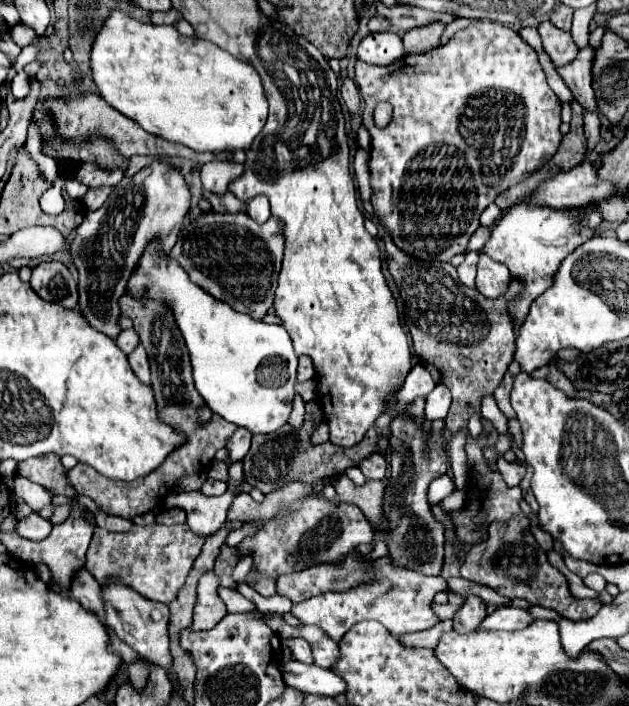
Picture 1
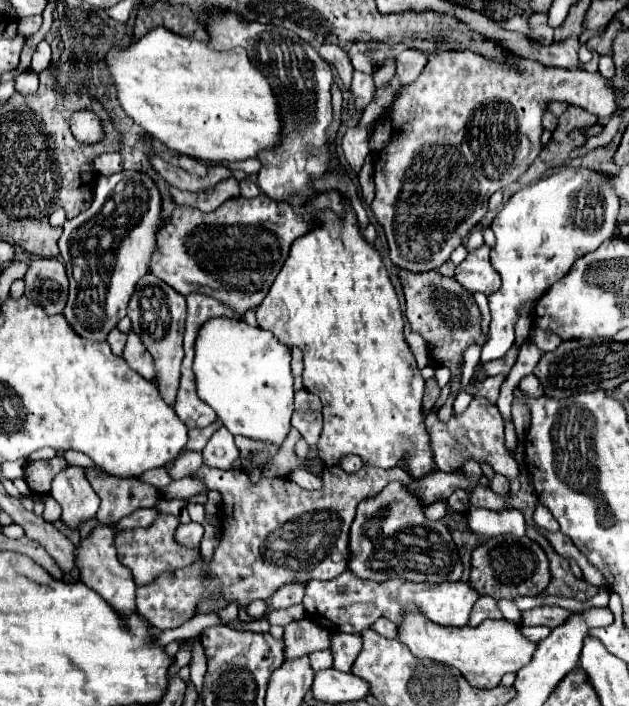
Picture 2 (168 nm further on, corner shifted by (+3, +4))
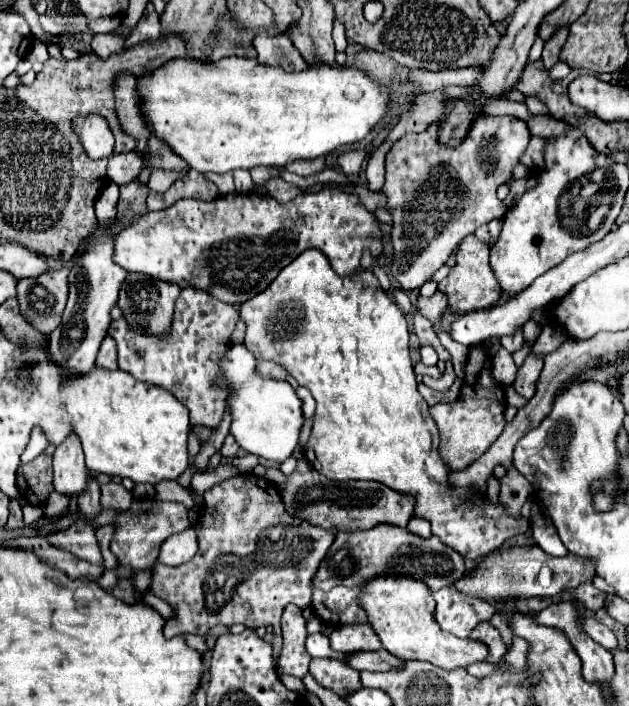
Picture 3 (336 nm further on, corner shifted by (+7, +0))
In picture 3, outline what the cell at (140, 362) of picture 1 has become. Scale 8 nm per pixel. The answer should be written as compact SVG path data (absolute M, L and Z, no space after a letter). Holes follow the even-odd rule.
M186 287L182 289L172 319L172 335L156 339L154 335L134 331L126 319L112 321L108 333L118 343L118 367L130 373L134 379L158 385L170 391L184 407L190 411L192 425L206 425L216 429L224 417L224 397L222 389L216 389L218 377L218 359L230 347L230 335L238 323L240 315L236 307L218 301L202 289Z

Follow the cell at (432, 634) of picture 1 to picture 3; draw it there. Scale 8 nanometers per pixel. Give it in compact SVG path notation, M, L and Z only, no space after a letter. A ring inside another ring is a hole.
M364 623L364 625L344 625L330 633L330 647L334 651L342 653L354 653L354 651L376 651L380 649L380 639L376 637L376 631Z

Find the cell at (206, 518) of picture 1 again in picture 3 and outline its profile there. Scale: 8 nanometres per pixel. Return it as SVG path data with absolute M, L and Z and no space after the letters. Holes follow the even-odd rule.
M192 527L184 529L184 533L176 533L176 537L168 537L160 549L160 557L158 561L164 565L180 565L180 563L188 563L198 549L198 541L196 541L196 531Z

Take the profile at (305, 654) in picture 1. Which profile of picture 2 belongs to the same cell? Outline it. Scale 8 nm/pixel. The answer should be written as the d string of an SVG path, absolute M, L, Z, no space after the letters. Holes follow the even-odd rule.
M316 651L316 653L310 653L308 657L310 657L310 663L312 663L312 669L314 669L314 671L330 669L332 663L334 663L330 651Z

